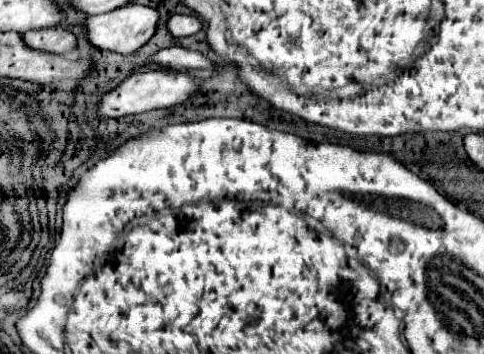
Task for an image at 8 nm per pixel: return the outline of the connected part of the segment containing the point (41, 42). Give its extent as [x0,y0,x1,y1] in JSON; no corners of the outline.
[22,27,76,55]

